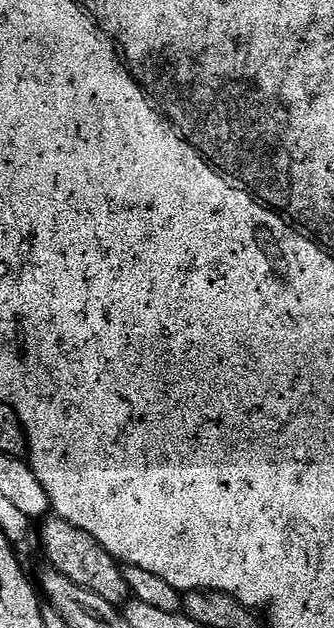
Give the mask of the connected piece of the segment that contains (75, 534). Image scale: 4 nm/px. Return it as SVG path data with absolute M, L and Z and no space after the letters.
M51 516L42 523L43 531L40 532L39 538L43 541L43 550L47 553L50 567L69 576L75 584L81 584L89 592L97 592L101 600L109 600L109 604L122 607L128 601L129 591L127 581L123 575L123 566L118 558L114 558L89 532L81 532L69 520L58 516Z

